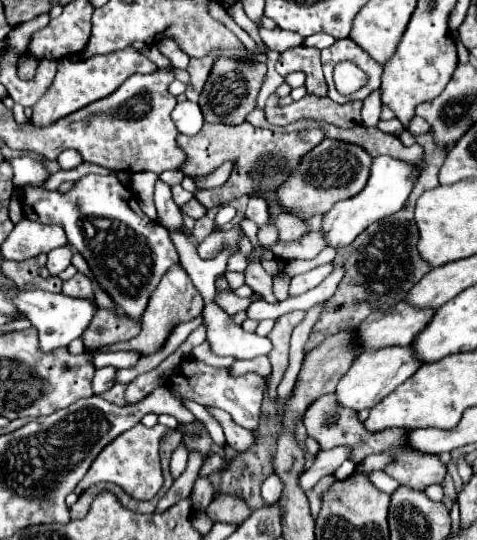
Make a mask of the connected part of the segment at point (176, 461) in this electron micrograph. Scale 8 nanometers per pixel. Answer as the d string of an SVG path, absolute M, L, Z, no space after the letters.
M183 445L173 452L170 461L170 473L174 479L178 478L182 472L186 469L188 461L188 451Z

